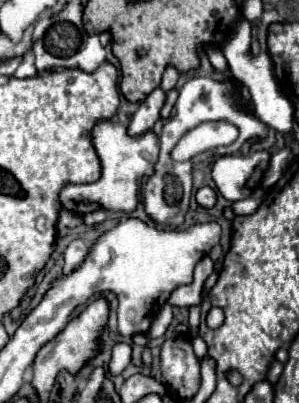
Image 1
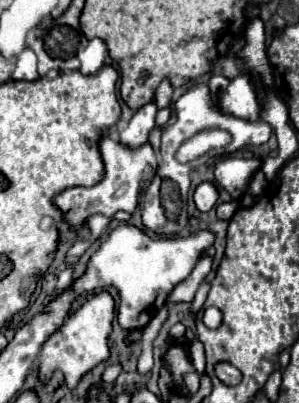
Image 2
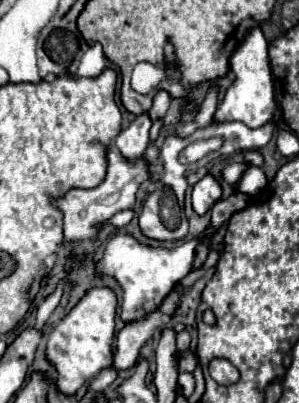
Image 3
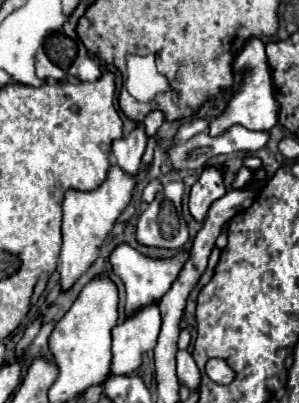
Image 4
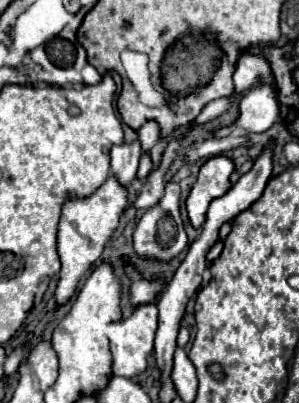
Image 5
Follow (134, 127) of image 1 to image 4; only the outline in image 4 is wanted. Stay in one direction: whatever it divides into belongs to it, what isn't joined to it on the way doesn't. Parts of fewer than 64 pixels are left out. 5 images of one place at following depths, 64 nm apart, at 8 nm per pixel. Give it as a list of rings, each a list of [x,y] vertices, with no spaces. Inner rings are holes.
[[[138,124],[138,128],[126,136],[120,138],[112,144],[112,154],[116,158],[116,166],[120,166],[128,176],[138,174],[140,170],[140,158],[146,148],[146,136],[144,136],[144,126]]]

